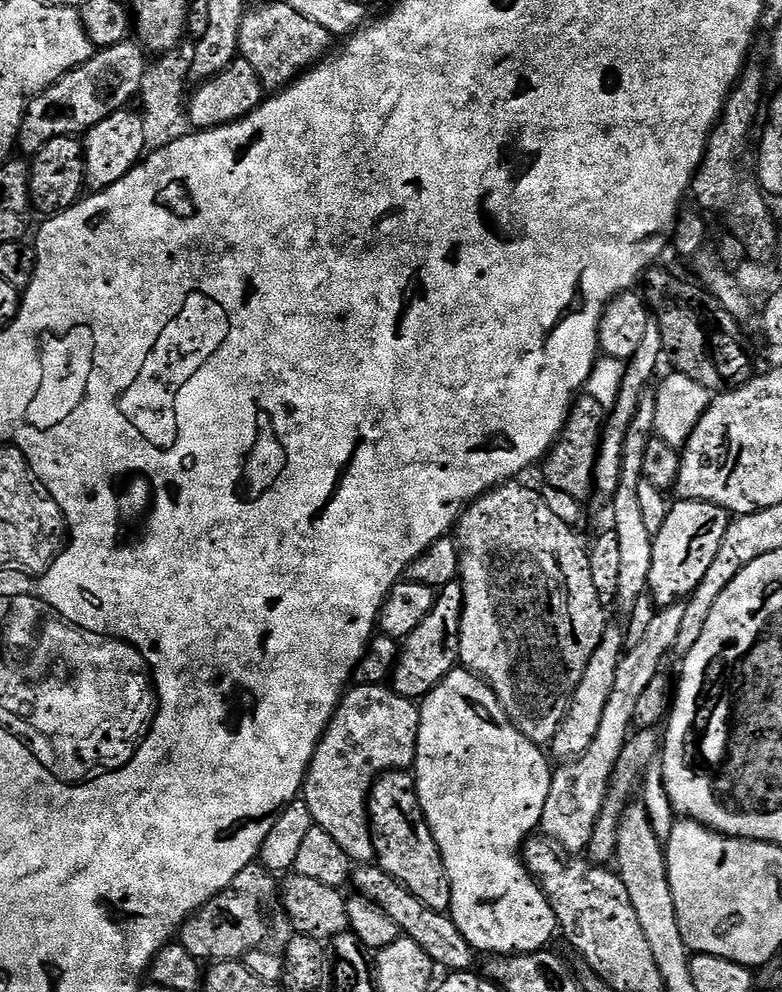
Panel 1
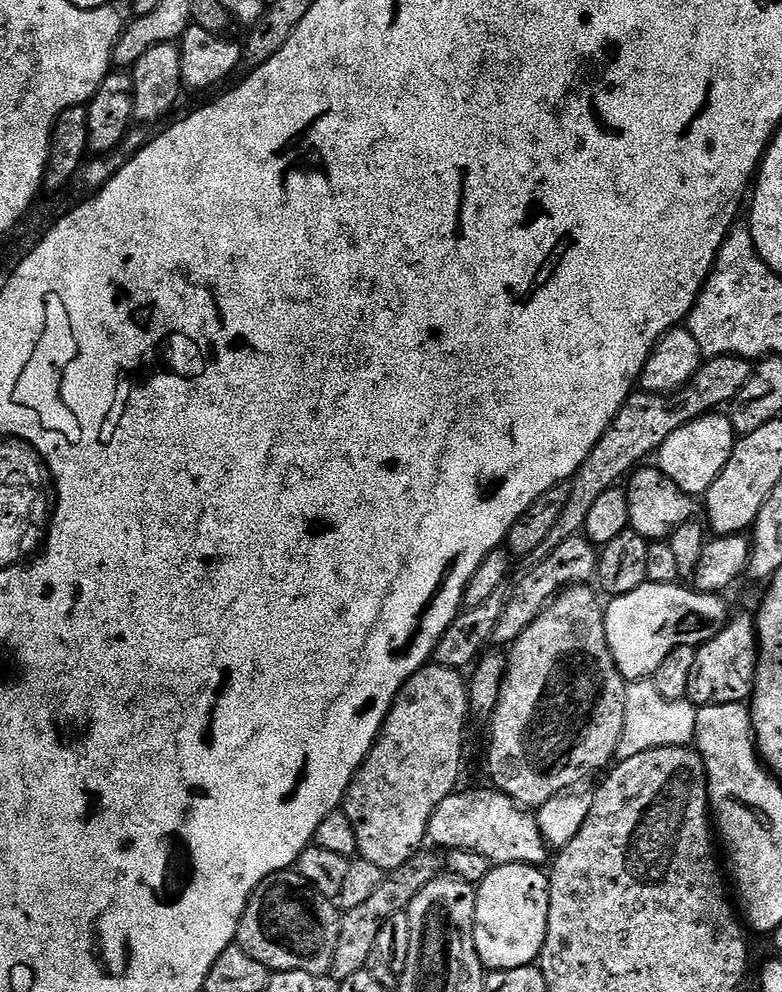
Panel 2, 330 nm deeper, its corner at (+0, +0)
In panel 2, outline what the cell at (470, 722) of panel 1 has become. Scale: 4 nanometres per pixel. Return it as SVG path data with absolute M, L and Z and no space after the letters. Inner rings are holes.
M506 864L489 871L488 877L476 888L476 925L474 942L485 969L514 970L535 965L546 942L548 925L548 876L539 867L526 864Z

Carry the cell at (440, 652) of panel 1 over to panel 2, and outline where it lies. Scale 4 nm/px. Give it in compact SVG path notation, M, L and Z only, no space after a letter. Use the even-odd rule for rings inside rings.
M584 534L567 538L541 565L535 566L529 573L519 577L520 585L511 589L506 610L502 610L502 618L498 618L498 626L494 626L493 641L497 645L511 646L516 639L544 613L545 608L566 588L576 588L588 579L596 576L598 548Z

